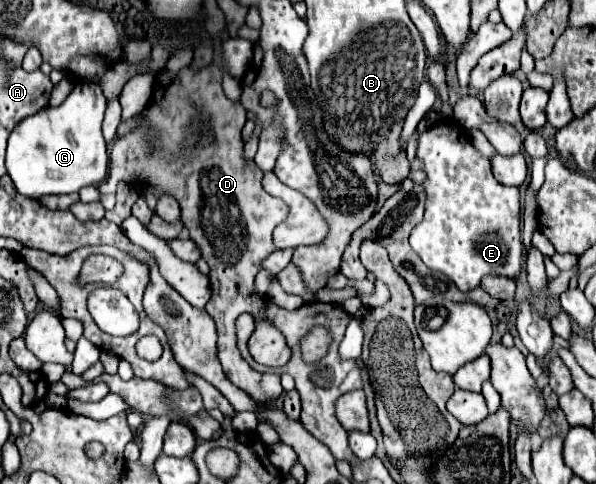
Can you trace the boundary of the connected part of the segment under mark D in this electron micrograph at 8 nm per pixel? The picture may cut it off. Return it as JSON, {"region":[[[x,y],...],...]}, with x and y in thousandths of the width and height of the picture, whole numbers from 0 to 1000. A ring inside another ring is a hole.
{"region":[[[349,134],[336,147],[305,143],[299,151],[265,151],[252,213],[235,238],[238,254],[191,291],[185,316],[185,362],[164,390],[169,401],[193,401],[201,374],[218,374],[221,357],[232,357],[248,366],[252,378],[275,390],[302,419],[305,461],[315,473],[319,494],[332,502],[339,535],[352,548],[349,576],[356,614],[346,630],[346,647],[362,667],[366,742],[372,762],[379,779],[430,833],[453,837],[473,816],[470,779],[463,771],[433,771],[403,738],[393,705],[393,663],[411,645],[430,659],[430,684],[416,705],[416,725],[430,750],[473,758],[487,746],[490,729],[473,684],[446,655],[450,614],[426,597],[426,572],[440,556],[440,539],[463,519],[456,477],[483,448],[483,428],[473,411],[460,411],[440,390],[440,353],[406,320],[409,295],[403,275],[413,254],[413,225],[376,196],[369,143]],[[332,229],[342,229],[342,238],[349,233],[349,246],[359,258],[359,283],[326,312],[302,316],[299,295],[309,283],[305,275],[312,275],[319,246],[332,238]],[[248,275],[262,275],[275,300],[258,324],[248,324],[245,308],[238,308]],[[292,316],[299,316],[299,324],[292,324]]]}

